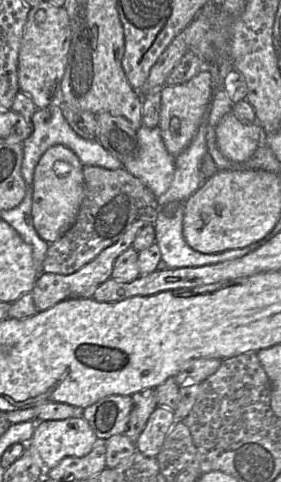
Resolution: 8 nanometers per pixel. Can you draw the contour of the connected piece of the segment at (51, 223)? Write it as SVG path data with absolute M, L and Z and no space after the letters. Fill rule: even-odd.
M54 145L40 158L34 170L31 216L41 239L51 244L59 240L75 223L84 198L84 165L68 147Z

